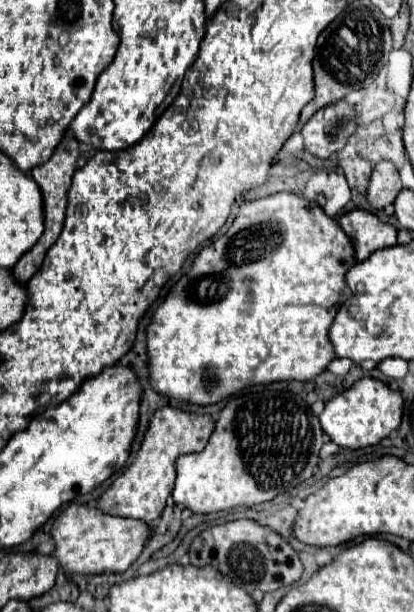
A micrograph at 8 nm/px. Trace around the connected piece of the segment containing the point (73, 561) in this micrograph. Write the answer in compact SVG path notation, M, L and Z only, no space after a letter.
M69 504L53 522L51 538L55 542L53 558L59 560L59 566L65 574L109 574L109 572L125 572L141 554L145 538L149 536L149 528L145 522L137 522L133 518L109 516L101 514L95 508Z

